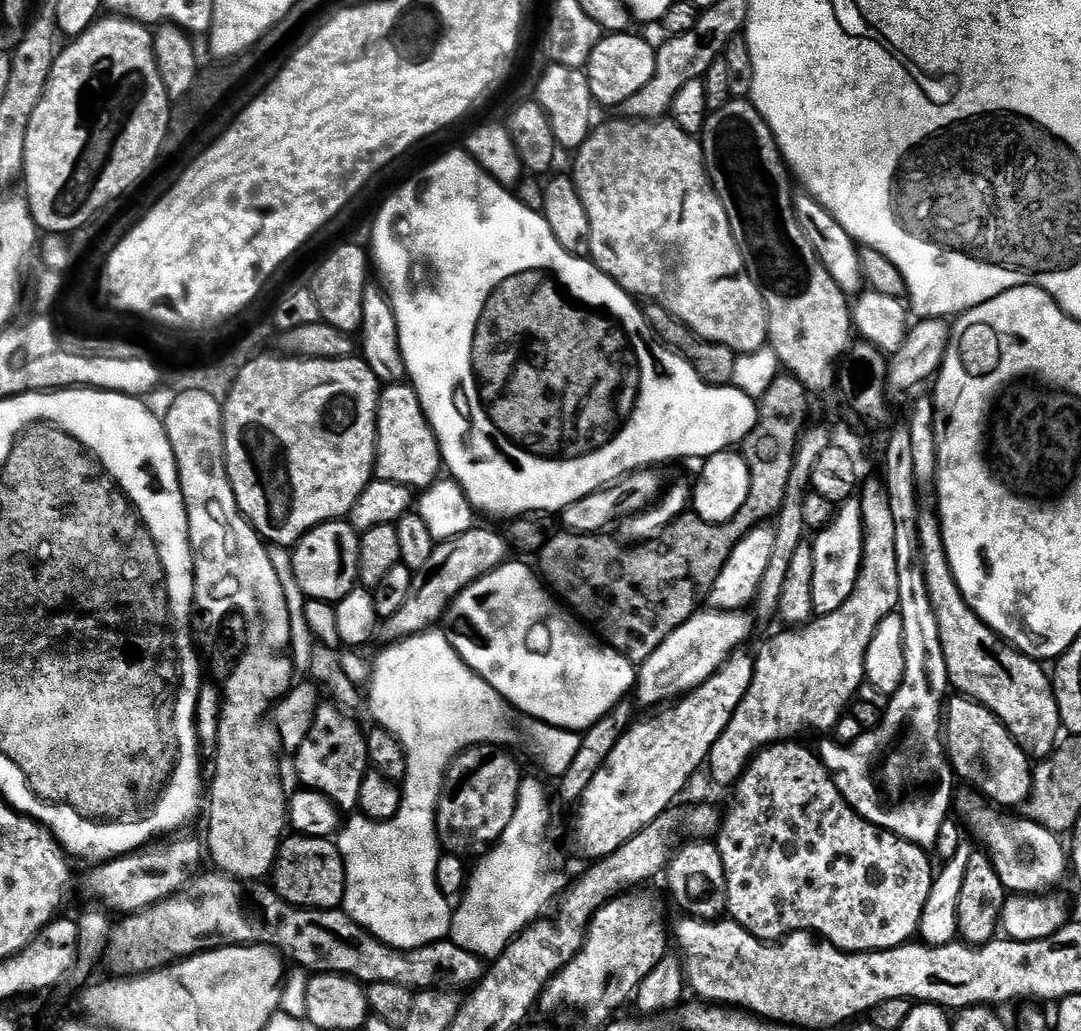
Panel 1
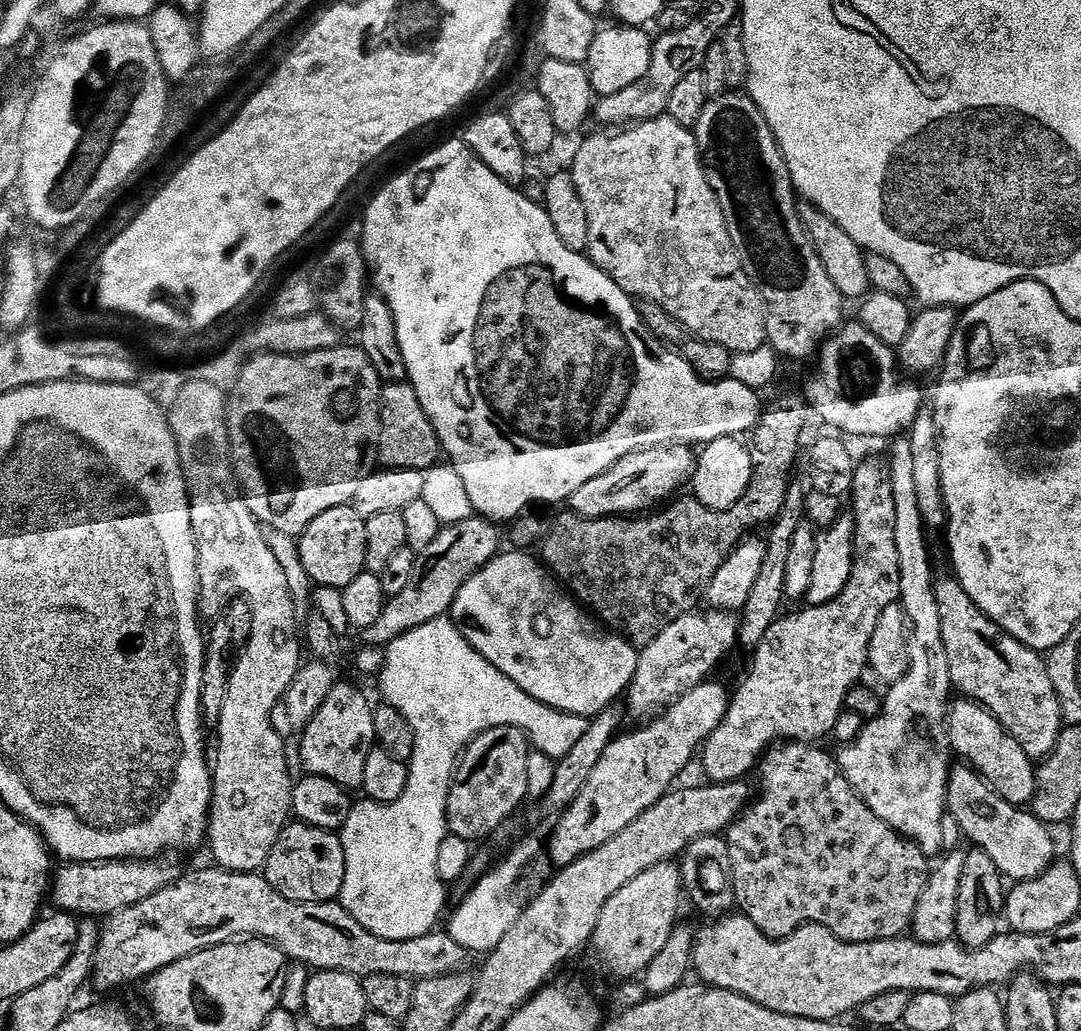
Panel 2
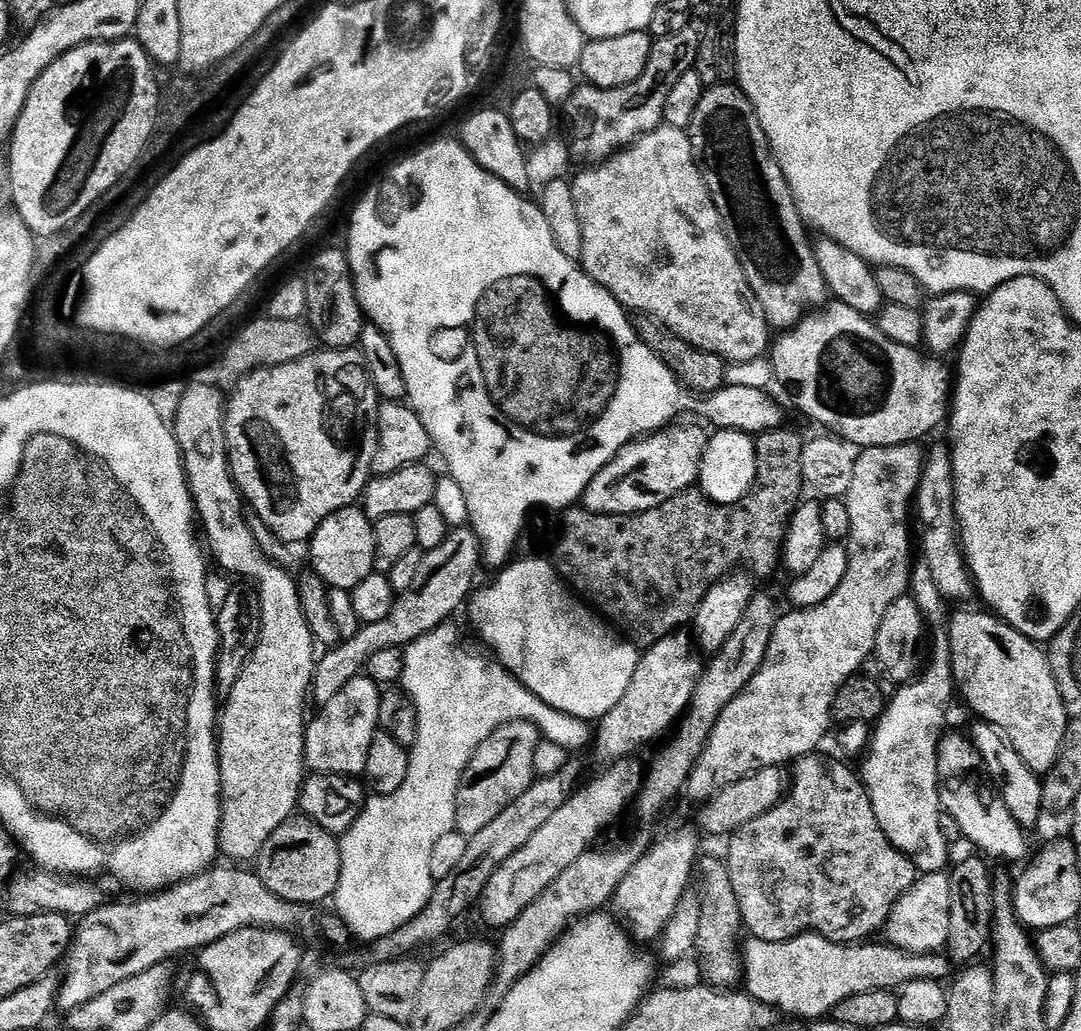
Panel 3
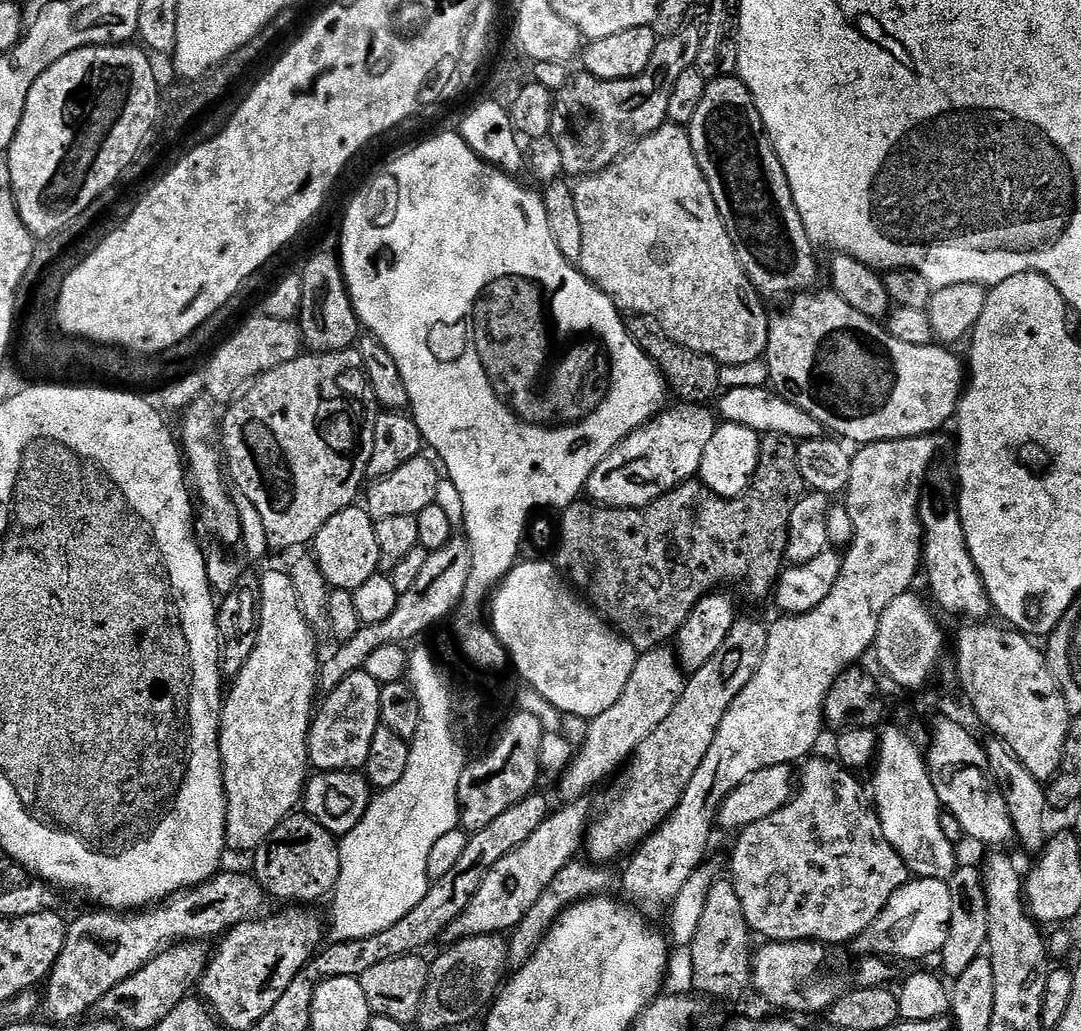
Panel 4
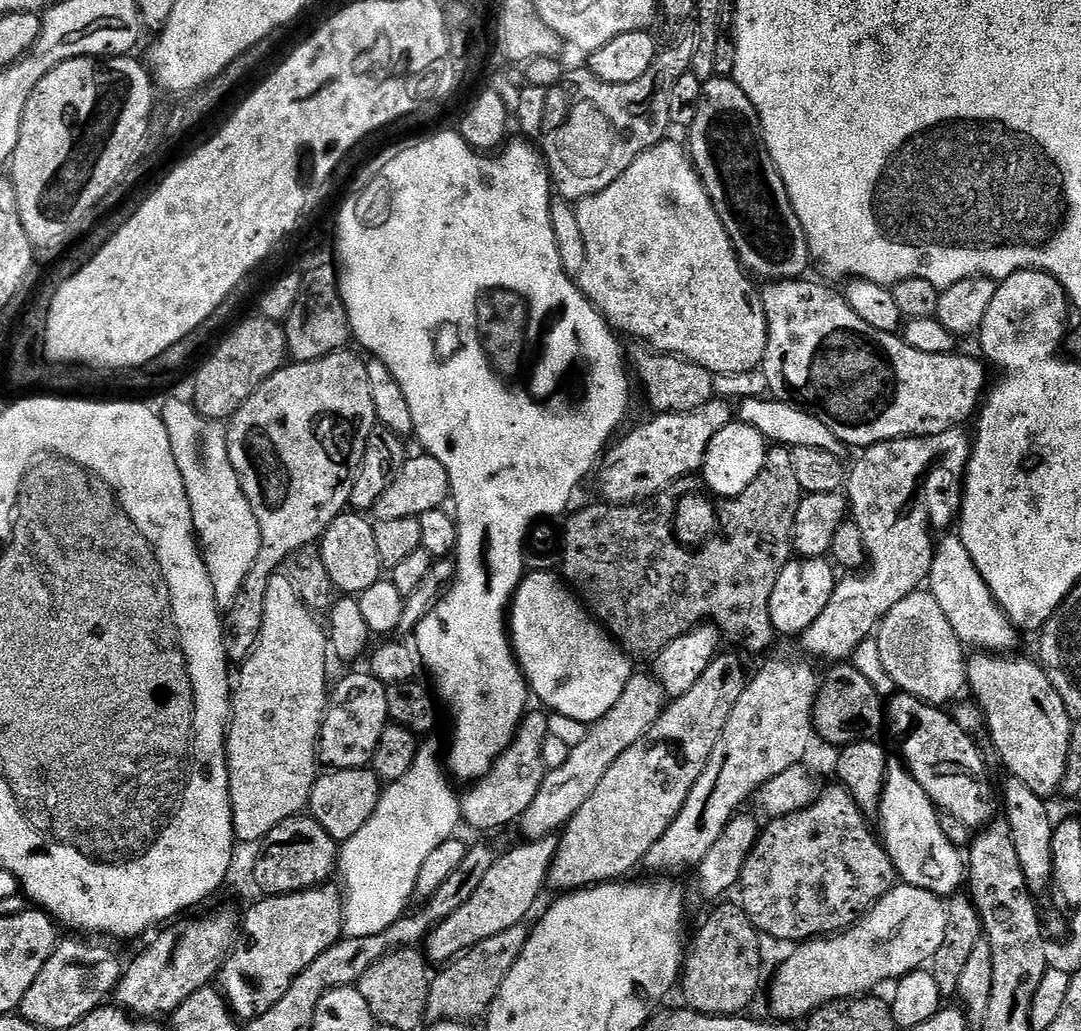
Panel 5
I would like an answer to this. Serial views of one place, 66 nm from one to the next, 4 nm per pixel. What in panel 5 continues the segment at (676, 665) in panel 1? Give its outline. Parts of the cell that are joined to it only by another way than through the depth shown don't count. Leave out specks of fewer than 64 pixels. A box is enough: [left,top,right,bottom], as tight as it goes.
[518,671,666,841]

